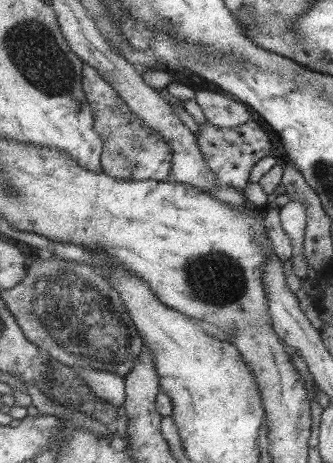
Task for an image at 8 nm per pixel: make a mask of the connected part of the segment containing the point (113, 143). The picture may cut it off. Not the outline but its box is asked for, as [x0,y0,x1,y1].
[84,65,171,181]

